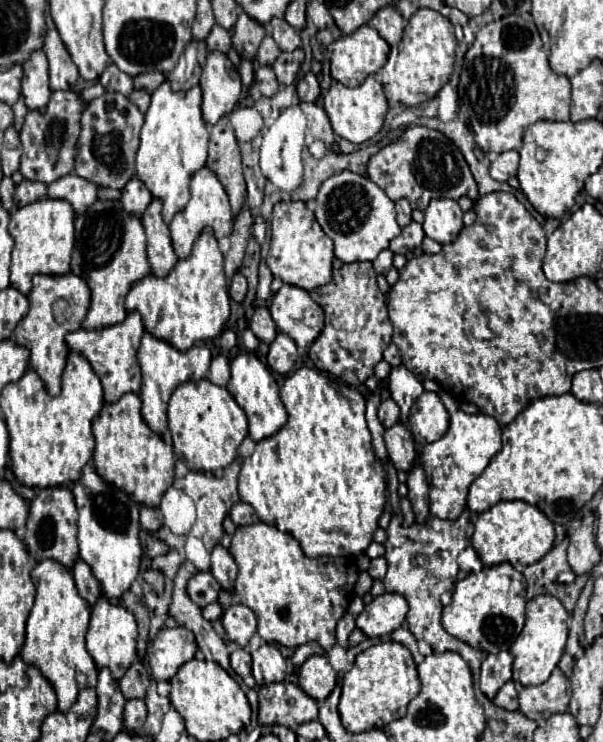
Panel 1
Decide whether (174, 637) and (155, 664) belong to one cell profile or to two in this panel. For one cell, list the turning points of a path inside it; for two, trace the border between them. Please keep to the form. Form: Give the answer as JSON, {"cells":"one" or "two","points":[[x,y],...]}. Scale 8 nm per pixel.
{"cells":"one","points":[[178,640]]}

